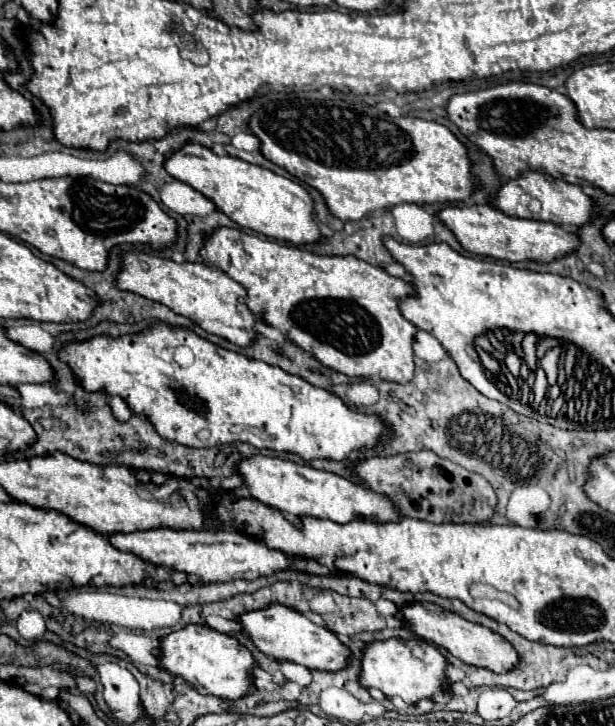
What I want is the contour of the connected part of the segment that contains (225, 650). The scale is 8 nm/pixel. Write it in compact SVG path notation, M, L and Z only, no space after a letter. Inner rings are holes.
M187 624L181 630L173 630L171 634L161 638L159 652L161 654L157 658L157 666L161 670L167 670L171 676L181 676L201 694L237 700L245 696L251 688L249 670L255 666L251 652L245 646L241 646L235 638L211 630L209 626Z

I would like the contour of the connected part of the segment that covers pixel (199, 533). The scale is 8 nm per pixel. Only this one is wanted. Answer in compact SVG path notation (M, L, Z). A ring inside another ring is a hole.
M153 528L139 530L129 534L111 534L111 546L123 552L131 552L139 556L147 564L163 566L169 570L185 572L189 580L207 584L207 582L229 582L229 580L253 580L259 576L269 576L277 570L287 570L289 562L297 558L289 558L279 550L271 550L265 542L251 538L233 530L171 530L171 528Z

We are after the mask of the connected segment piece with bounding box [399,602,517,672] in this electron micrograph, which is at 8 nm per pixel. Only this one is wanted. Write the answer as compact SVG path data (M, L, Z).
M431 602L405 604L405 606L399 606L399 612L403 616L405 628L409 628L417 638L443 646L445 650L449 650L453 656L457 656L465 664L489 668L493 672L505 672L517 664L517 654L515 654L513 646L509 642L505 642L499 634L491 632L489 628L485 628L481 624L473 624L449 610L443 610L437 604L431 604Z

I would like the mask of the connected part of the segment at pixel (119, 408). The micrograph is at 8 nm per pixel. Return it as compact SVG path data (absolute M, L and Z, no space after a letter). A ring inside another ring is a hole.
M111 396L109 398L109 406L111 406L111 412L113 412L113 416L119 420L119 422L127 422L129 418L131 418L131 410L129 410L129 406L123 402L123 398L119 398L119 396Z

